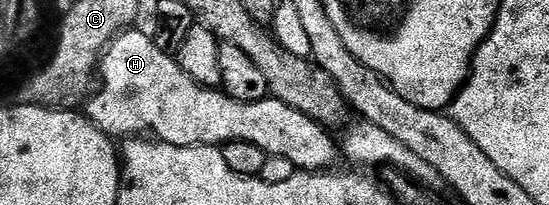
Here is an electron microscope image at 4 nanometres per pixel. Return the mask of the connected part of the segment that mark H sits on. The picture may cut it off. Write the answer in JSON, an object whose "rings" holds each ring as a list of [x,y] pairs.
{"rings":[[[126,30],[114,38],[99,60],[99,87],[87,101],[87,115],[93,125],[103,130],[110,138],[133,138],[144,128],[150,128],[152,135],[162,144],[174,144],[184,148],[197,148],[201,144],[220,146],[233,140],[251,142],[268,156],[287,158],[294,169],[303,172],[324,172],[332,169],[339,156],[339,144],[332,140],[330,129],[324,124],[316,124],[307,114],[287,106],[283,102],[266,98],[259,102],[244,104],[231,98],[226,92],[215,88],[204,88],[196,84],[176,62],[170,53],[159,50],[148,31]]]}

